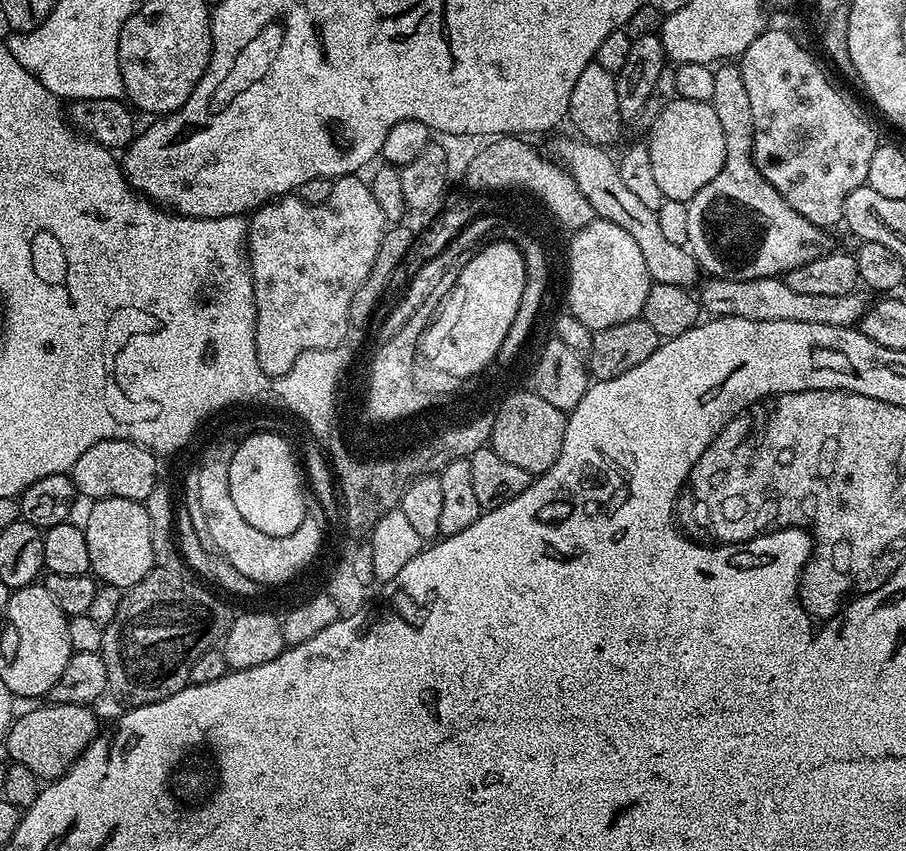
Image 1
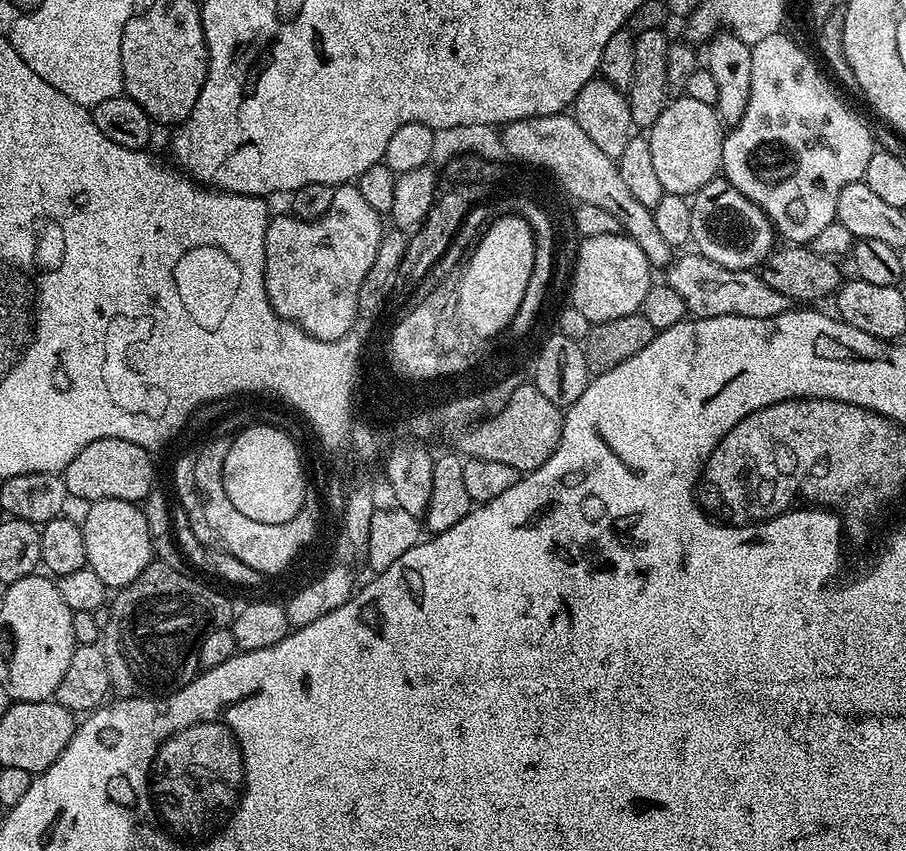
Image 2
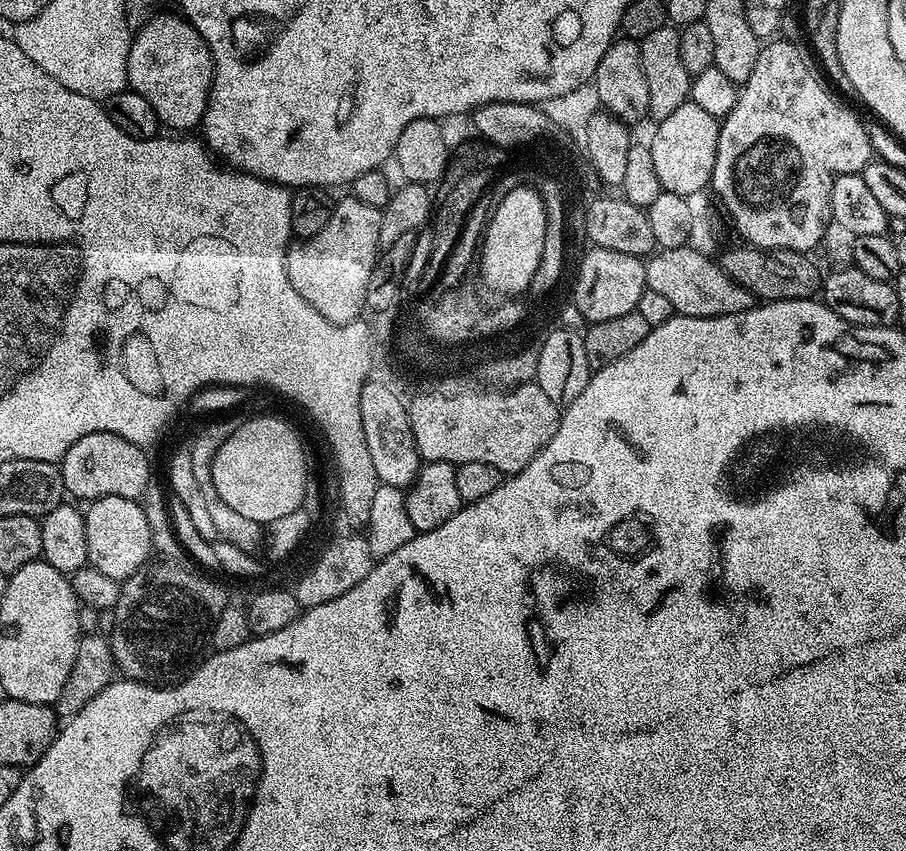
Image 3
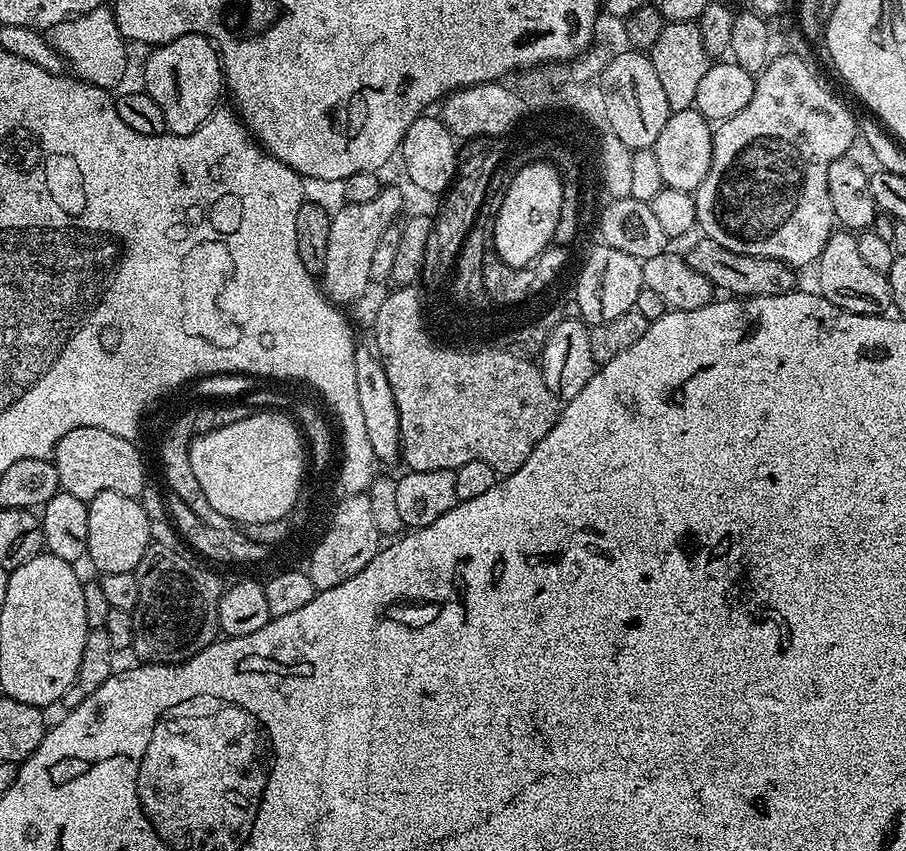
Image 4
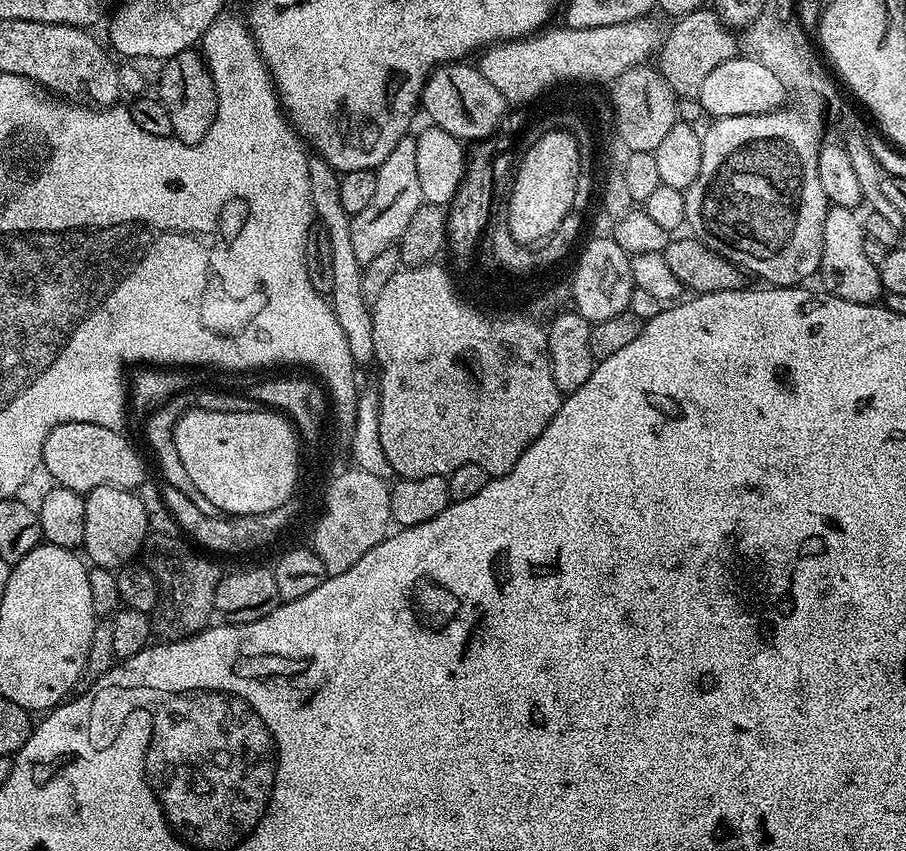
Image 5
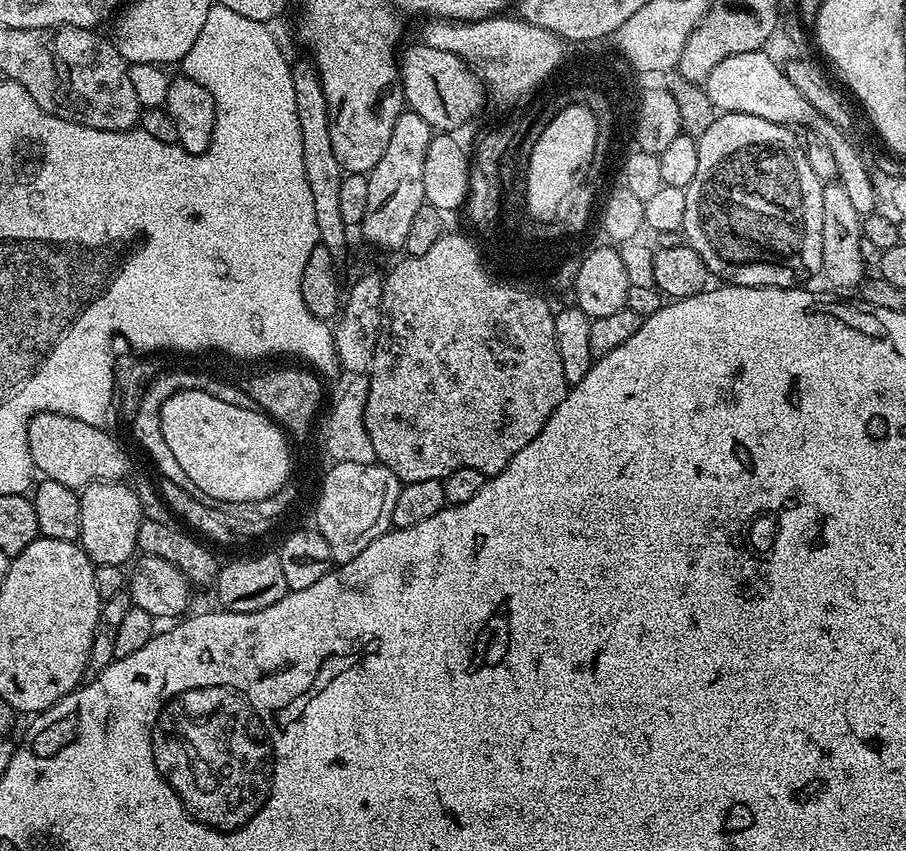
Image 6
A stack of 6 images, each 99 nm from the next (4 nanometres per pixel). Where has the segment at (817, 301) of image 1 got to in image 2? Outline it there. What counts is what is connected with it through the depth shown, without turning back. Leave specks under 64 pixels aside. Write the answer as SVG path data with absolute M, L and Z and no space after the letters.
M699 254L677 255L666 269L666 282L686 302L693 317L705 320L719 316L741 316L742 318L774 318L789 311L790 301L786 294L766 286L766 282L755 271L726 270L718 262Z

